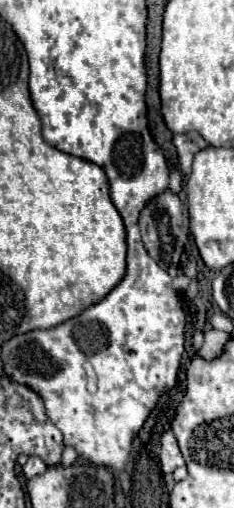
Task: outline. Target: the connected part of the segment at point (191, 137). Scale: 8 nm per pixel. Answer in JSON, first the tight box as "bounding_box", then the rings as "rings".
{"bounding_box":[173,133,209,177],"rings":[[[185,133],[185,135],[175,135],[173,137],[173,145],[177,149],[177,157],[179,157],[179,165],[181,165],[181,173],[185,177],[189,177],[191,173],[191,163],[197,151],[205,149],[209,143],[197,135],[197,133]]]}

